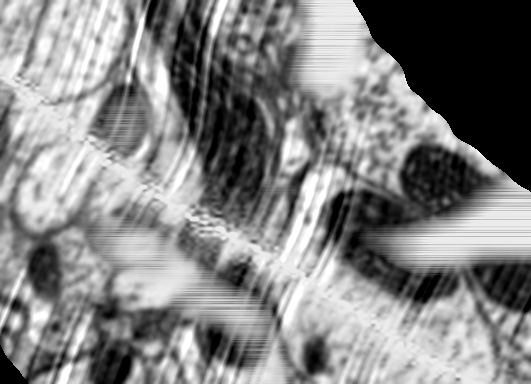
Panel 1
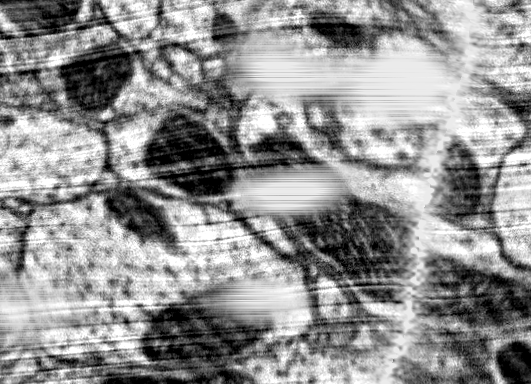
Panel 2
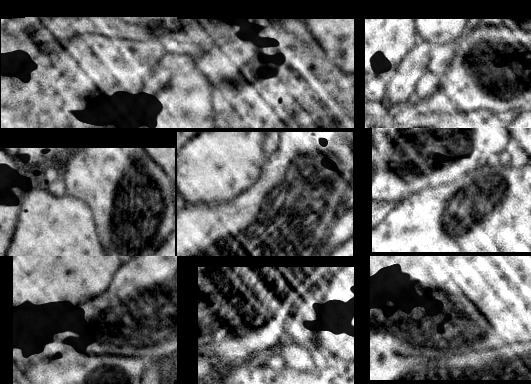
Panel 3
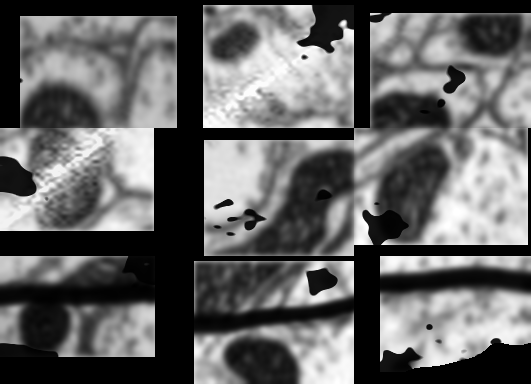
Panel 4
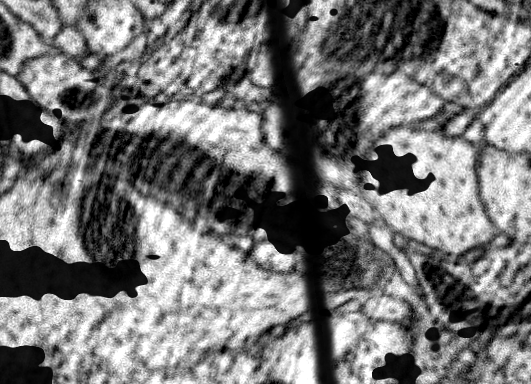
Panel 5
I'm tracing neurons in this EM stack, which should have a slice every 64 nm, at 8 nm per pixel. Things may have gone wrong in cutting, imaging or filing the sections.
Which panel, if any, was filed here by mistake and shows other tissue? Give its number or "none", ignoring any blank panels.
none

